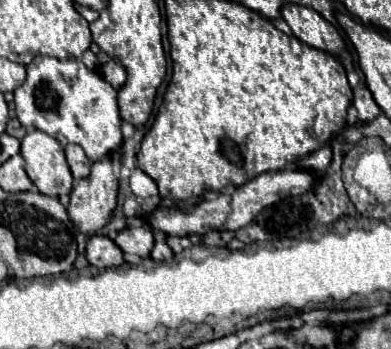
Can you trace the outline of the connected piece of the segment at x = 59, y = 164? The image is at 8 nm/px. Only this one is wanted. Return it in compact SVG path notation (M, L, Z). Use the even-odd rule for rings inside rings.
M38 129L26 131L20 141L20 157L24 159L28 179L32 179L40 193L52 197L70 193L72 175L66 167L62 147L54 137Z

